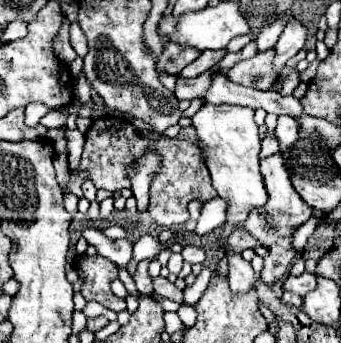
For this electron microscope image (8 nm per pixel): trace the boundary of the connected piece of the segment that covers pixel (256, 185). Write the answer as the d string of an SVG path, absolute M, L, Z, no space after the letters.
M204 104L192 118L204 162L206 166L210 164L212 186L216 188L218 196L228 204L226 224L230 226L242 226L254 206L264 206L268 200L264 178L260 174L261 141L258 138L254 112L252 108L243 106Z

